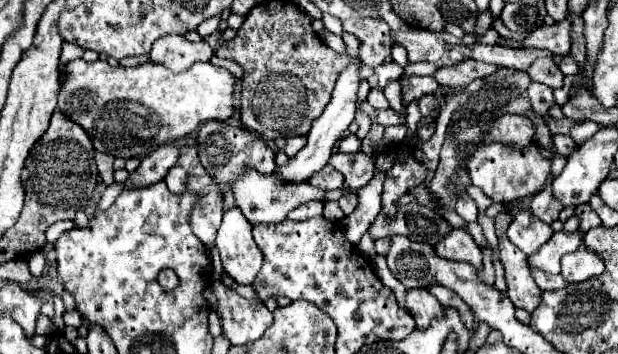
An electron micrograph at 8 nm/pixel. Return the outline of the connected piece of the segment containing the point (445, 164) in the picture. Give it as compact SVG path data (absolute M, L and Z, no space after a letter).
M498 68L498 72L494 72L492 76L486 76L484 86L476 94L472 94L468 98L468 102L462 104L452 114L450 126L446 130L446 140L440 150L440 164L438 164L434 178L430 180L430 190L440 200L442 206L454 208L458 196L466 190L466 184L470 184L470 176L468 176L464 164L466 164L468 156L486 142L484 138L488 136L496 118L500 118L504 114L512 114L512 110L516 110L516 114L536 116L536 112L532 110L530 98L528 98L530 82L532 80L530 80L528 72L520 72L520 70L512 70L512 68Z

